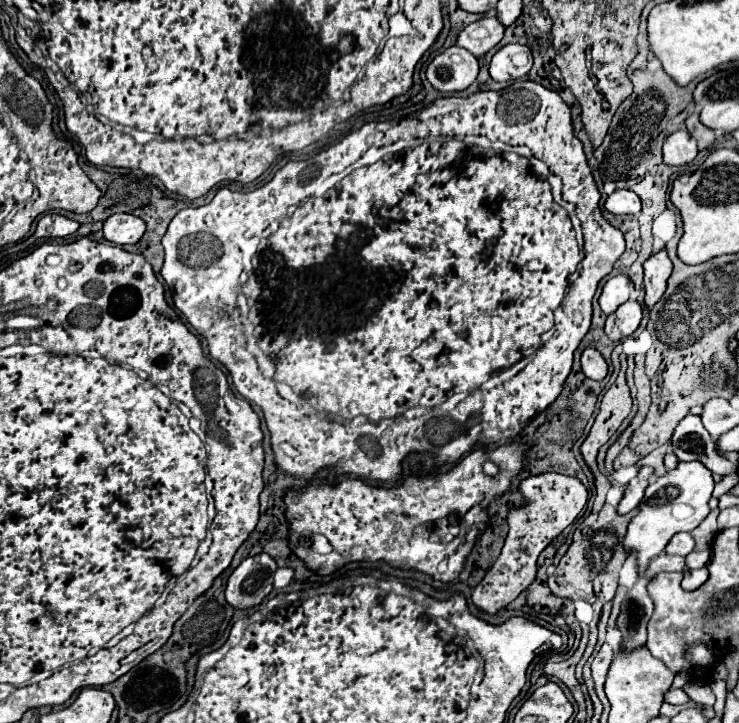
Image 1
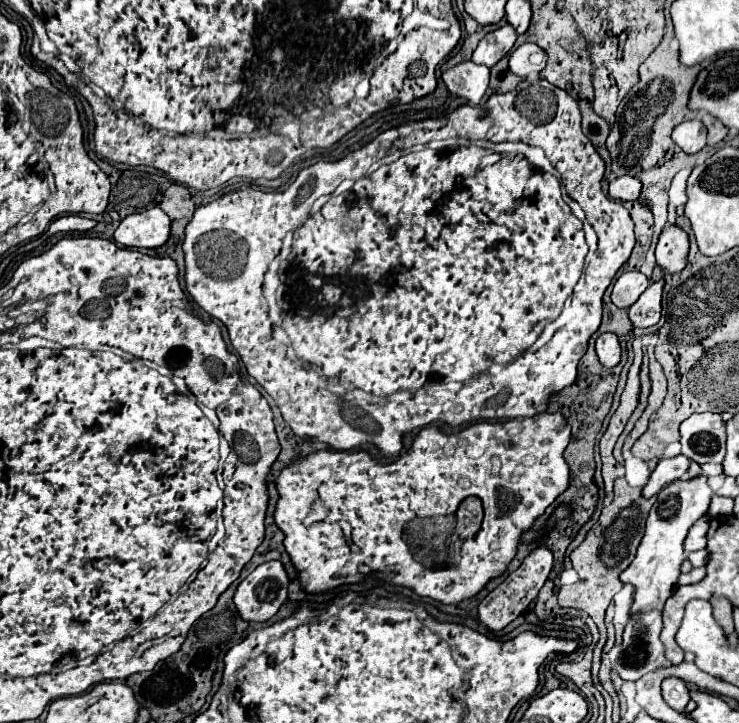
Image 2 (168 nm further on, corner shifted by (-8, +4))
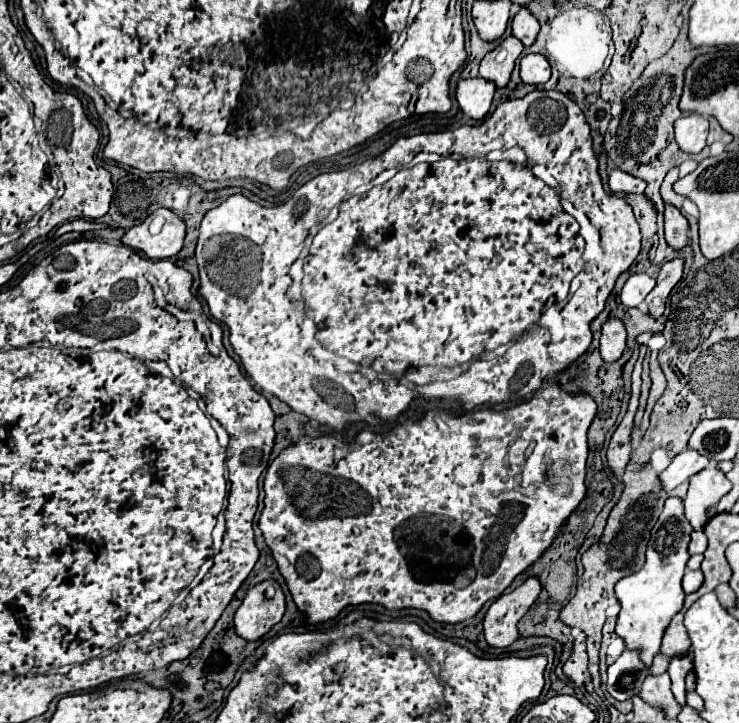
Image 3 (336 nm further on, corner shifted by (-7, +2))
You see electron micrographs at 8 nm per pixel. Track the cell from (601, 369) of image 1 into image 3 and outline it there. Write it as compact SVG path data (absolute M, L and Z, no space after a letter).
M609 318L601 326L601 358L605 362L615 362L625 350L627 330L619 318Z

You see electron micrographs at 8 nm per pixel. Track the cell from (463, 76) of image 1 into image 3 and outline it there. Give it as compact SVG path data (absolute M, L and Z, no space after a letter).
M485 78L461 80L455 92L463 114L475 122L485 120L493 102L493 94L495 94L495 86L493 82L487 82Z

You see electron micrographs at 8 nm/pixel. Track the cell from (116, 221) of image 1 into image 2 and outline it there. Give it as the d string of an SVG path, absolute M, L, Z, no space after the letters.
M150 208L126 216L114 232L114 240L122 246L158 248L170 236L170 218L160 208Z

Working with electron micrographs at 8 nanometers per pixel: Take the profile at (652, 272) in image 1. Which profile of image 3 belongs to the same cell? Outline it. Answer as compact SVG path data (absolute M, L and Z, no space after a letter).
M665 204L665 238L671 248L687 246L687 218L671 204Z

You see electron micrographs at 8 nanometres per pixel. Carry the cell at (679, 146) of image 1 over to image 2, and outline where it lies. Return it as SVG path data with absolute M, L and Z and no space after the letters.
M688 120L674 128L672 140L686 152L696 154L706 146L706 128L700 120Z

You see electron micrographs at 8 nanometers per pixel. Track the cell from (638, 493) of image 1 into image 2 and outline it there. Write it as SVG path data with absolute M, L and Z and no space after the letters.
M676 456L676 458L666 458L666 460L660 460L648 480L648 484L644 486L642 490L642 496L644 498L652 498L660 492L662 486L666 486L668 482L672 480L678 480L684 476L684 472L688 470L688 464L690 460L686 456Z

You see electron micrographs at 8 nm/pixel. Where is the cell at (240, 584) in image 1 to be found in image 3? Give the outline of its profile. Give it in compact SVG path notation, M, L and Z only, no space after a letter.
M265 580L251 588L235 614L235 630L247 642L263 638L285 612L285 594L277 582Z

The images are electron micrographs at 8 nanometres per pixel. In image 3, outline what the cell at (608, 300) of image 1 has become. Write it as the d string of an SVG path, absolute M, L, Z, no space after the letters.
M633 274L629 276L629 280L621 290L621 302L629 308L639 306L653 288L655 288L655 278L651 278L649 274Z

